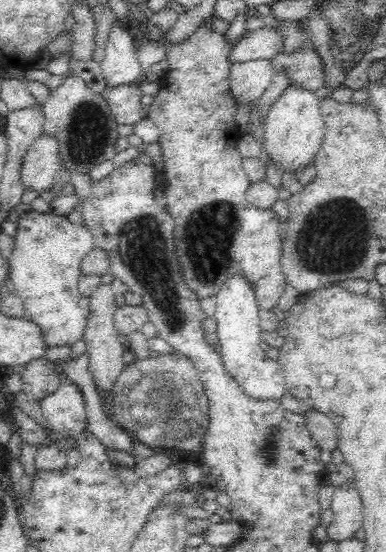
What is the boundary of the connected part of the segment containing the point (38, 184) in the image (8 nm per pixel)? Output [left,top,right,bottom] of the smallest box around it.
[23,132,63,192]

